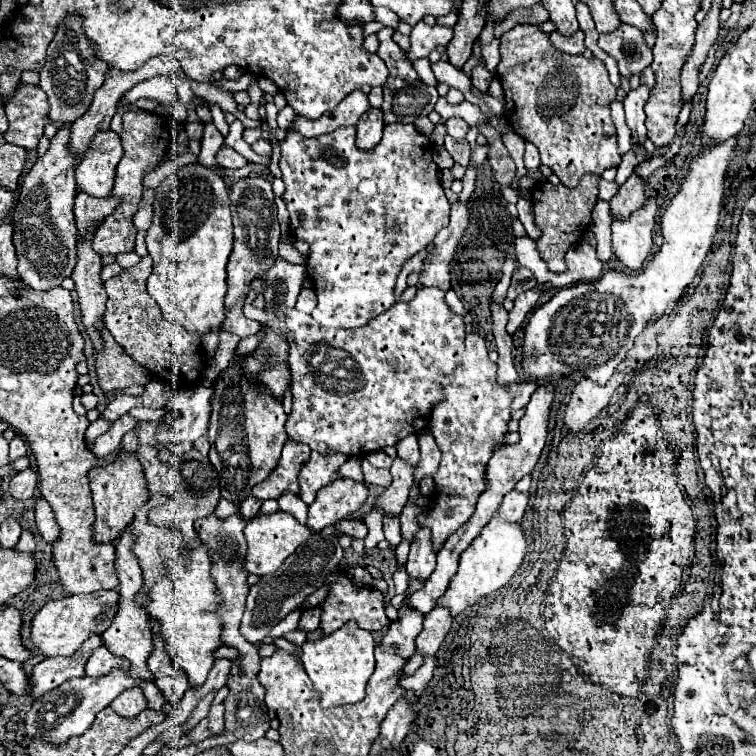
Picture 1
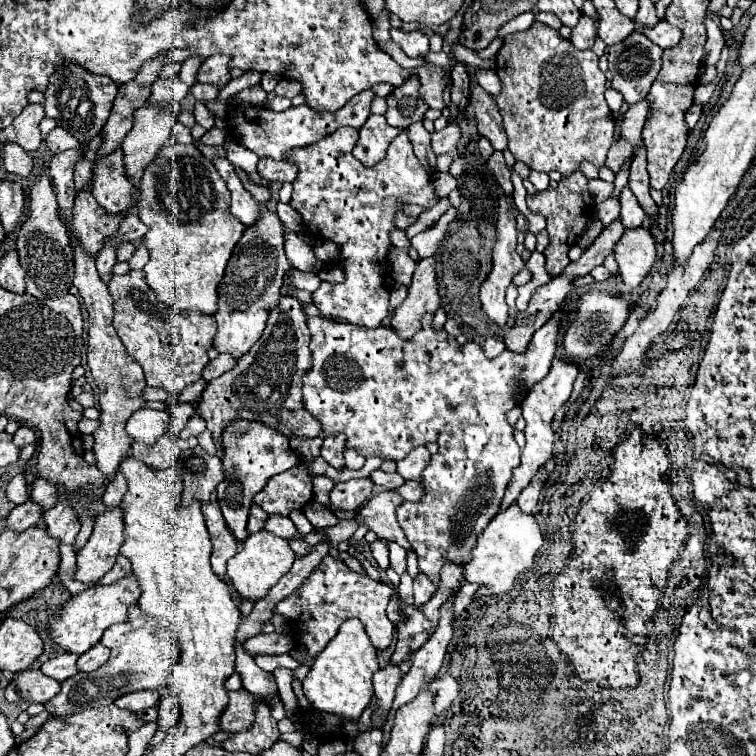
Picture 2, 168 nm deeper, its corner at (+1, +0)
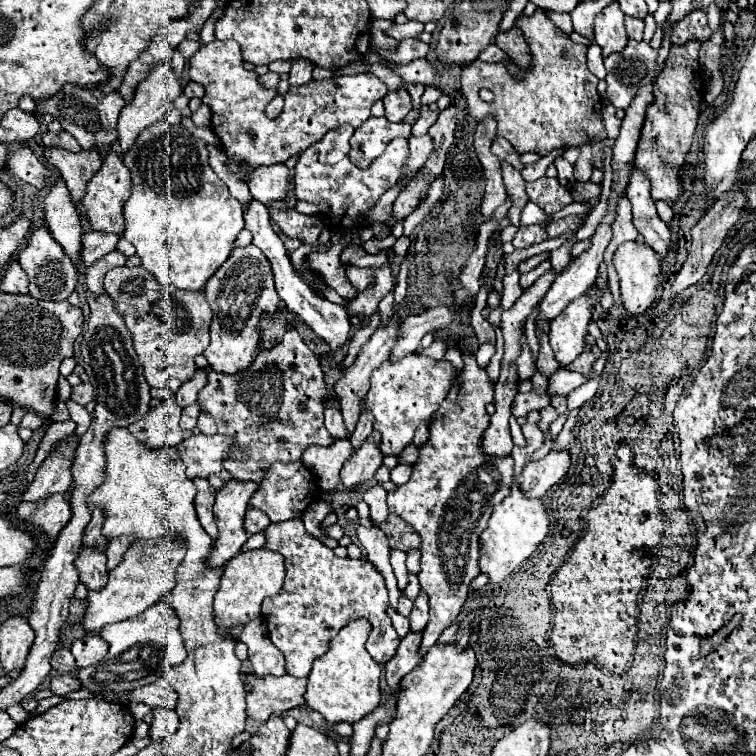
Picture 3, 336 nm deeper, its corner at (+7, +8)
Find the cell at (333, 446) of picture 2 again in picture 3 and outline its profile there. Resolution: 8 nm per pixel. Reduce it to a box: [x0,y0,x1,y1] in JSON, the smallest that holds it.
[324,408,348,440]

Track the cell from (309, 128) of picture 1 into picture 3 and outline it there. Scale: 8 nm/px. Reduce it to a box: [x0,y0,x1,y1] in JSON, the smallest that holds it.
[188,40,388,176]

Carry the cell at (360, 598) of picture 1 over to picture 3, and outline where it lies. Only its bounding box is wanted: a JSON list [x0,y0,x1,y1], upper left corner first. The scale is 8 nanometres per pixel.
[262,518,398,678]

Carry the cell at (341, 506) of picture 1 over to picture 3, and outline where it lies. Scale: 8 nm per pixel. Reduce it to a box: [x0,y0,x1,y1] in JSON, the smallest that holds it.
[340,432,382,492]

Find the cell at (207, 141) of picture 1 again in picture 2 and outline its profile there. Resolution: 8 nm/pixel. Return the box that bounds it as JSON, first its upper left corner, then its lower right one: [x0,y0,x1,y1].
[214,158,262,226]

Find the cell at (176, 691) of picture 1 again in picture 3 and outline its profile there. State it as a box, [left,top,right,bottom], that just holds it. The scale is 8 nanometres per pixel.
[150,708,178,742]

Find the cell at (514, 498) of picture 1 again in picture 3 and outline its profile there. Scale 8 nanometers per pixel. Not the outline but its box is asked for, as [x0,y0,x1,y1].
[518,452,570,498]

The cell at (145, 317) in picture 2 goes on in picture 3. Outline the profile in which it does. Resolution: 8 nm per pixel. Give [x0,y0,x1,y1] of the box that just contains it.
[104,266,212,392]

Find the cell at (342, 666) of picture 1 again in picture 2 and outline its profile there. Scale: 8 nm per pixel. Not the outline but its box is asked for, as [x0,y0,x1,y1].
[302,618,378,722]

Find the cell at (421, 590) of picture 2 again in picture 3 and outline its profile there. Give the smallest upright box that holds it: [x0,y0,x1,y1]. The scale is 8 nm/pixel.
[410,590,428,630]

